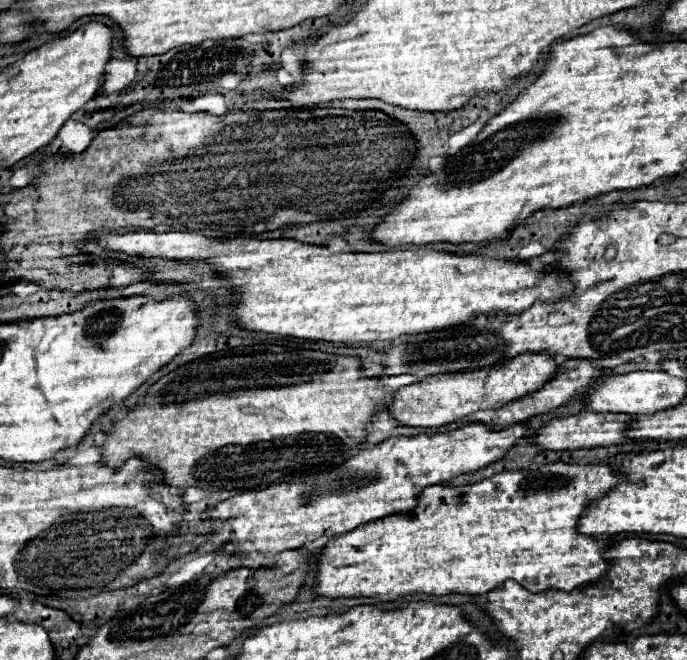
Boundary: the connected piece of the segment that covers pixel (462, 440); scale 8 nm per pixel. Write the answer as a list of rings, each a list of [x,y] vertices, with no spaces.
[[[470,423],[456,431],[434,433],[434,435],[416,435],[416,437],[390,437],[370,449],[362,449],[358,455],[344,461],[338,469],[330,473],[320,473],[320,477],[308,477],[300,481],[284,481],[278,485],[270,485],[262,491],[246,491],[234,495],[226,501],[216,503],[212,509],[200,515],[202,521],[230,521],[232,537],[228,543],[234,545],[232,555],[244,559],[244,565],[250,569],[258,569],[262,565],[272,565],[274,557],[288,549],[298,549],[306,541],[316,541],[318,537],[336,537],[340,533],[348,533],[358,525],[378,521],[382,517],[394,513],[408,513],[416,505],[416,493],[426,485],[444,483],[462,473],[474,473],[506,455],[506,451],[526,435],[524,425],[510,425],[500,431],[492,431],[482,423]]]

